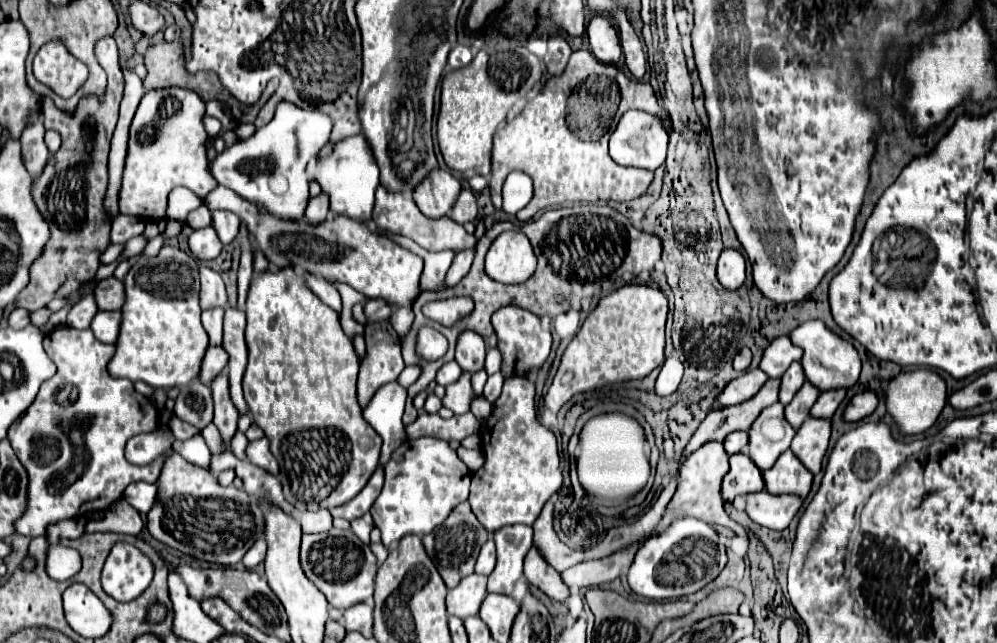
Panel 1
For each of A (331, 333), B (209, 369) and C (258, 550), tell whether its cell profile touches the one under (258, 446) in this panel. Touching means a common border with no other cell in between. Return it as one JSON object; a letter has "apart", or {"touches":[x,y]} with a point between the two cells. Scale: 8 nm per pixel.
{"A":{"touches":[272,454]},"B":"apart","C":"apart"}

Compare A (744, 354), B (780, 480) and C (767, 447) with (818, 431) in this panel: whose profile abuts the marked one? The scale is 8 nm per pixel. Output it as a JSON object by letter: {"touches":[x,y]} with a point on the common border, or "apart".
{"A":"apart","B":{"touches":[800,462]},"C":{"touches":[792,439]}}

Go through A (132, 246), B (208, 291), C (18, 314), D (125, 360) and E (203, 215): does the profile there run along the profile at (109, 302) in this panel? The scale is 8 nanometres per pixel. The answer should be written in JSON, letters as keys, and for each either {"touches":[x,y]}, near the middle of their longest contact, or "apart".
{"A":"apart","B":"apart","C":"apart","D":{"touches":[124,295]},"E":"apart"}

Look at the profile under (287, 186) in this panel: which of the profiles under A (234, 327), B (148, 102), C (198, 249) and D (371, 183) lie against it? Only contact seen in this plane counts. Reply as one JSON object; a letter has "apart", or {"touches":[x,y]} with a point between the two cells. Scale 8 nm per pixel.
{"A":"apart","B":{"touches":[212,173]},"C":"apart","D":{"touches":[307,167]}}

